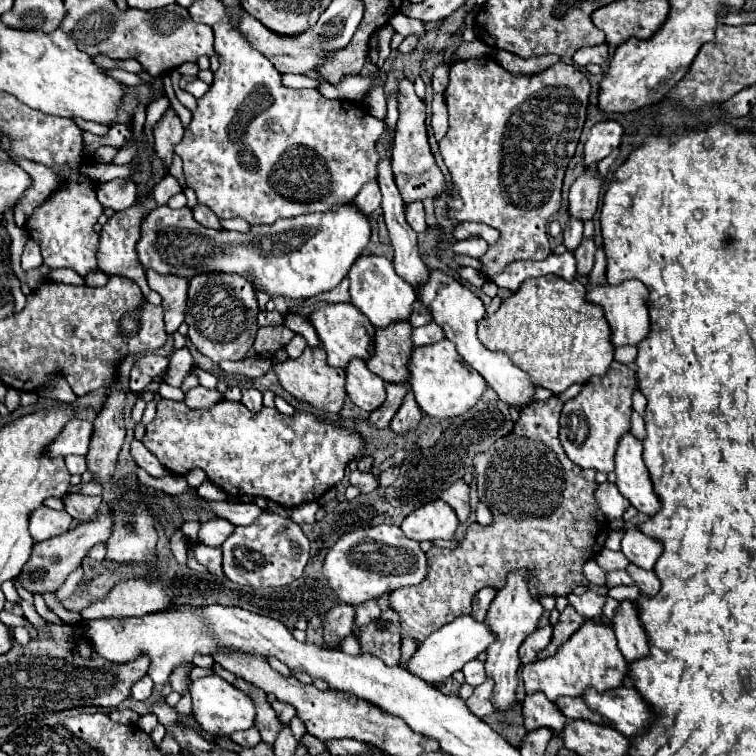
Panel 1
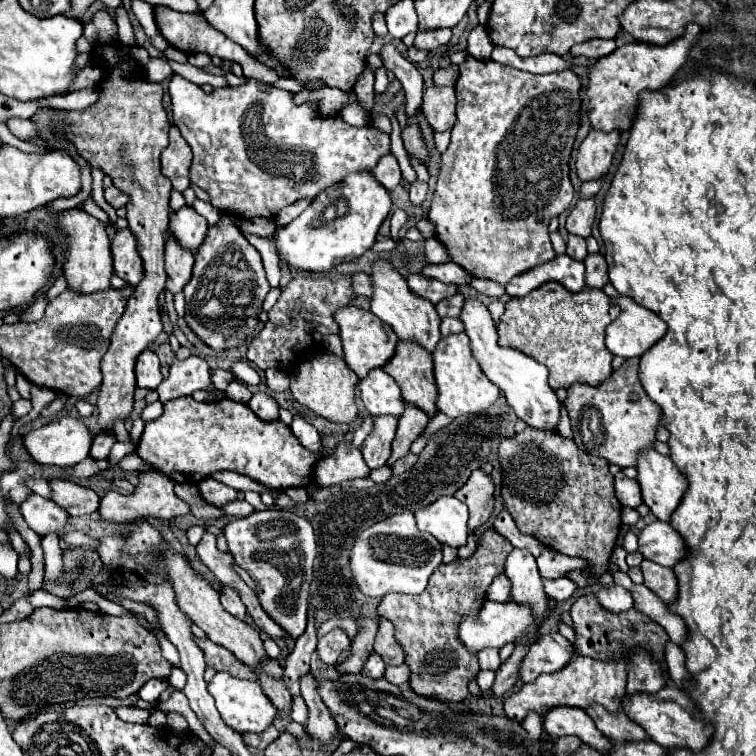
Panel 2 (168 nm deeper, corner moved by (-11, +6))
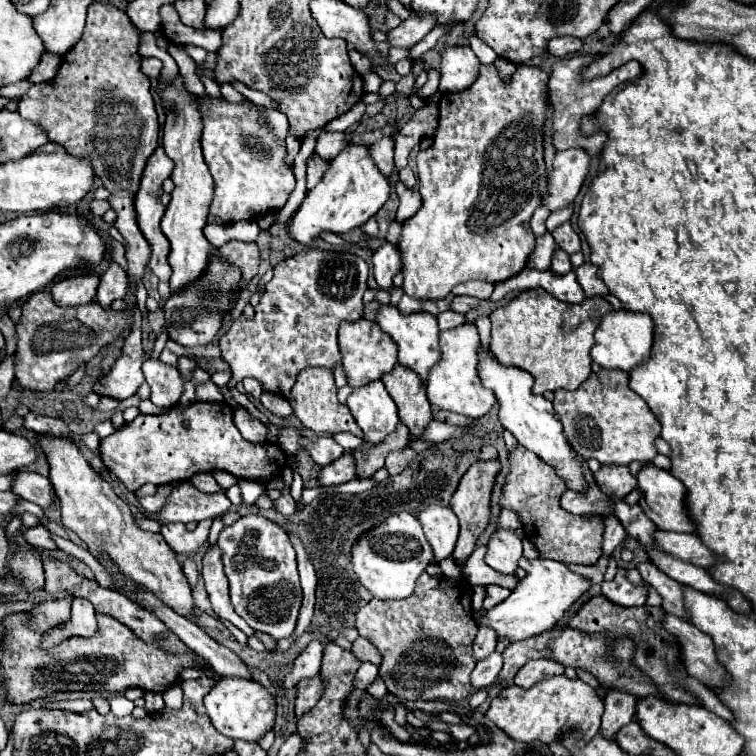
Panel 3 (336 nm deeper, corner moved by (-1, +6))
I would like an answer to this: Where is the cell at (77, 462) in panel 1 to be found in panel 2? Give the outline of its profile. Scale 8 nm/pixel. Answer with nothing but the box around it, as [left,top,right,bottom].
[90,430,116,460]

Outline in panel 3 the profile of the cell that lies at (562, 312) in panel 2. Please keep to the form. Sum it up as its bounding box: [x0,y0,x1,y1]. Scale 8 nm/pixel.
[490,290,610,394]

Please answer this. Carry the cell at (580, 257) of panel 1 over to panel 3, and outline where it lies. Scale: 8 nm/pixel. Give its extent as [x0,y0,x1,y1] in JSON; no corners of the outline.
[574,262,608,298]

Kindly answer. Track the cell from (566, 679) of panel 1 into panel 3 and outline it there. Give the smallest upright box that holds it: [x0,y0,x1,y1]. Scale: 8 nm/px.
[486,674,604,744]

